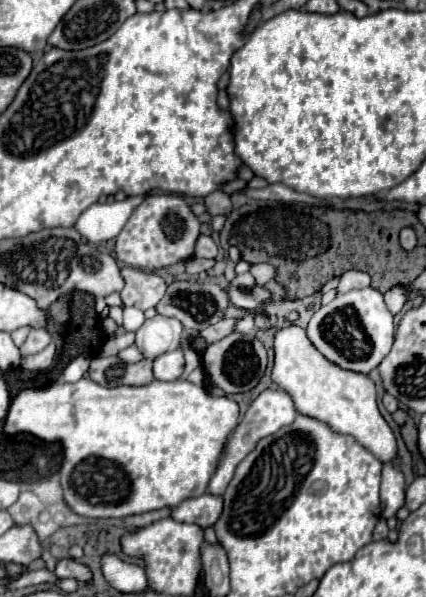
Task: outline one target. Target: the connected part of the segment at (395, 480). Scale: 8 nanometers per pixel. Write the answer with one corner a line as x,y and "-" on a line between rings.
383,464
383,480
381,480
381,504
383,512
381,516
393,518
399,508
405,506
405,480
397,466

